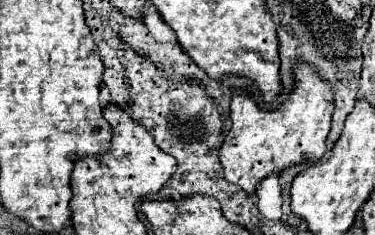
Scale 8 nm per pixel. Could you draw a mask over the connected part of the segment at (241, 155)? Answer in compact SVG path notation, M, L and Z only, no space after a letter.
M310 63L292 67L294 89L284 103L272 111L264 111L244 89L232 91L230 117L232 129L220 149L220 161L226 181L240 185L246 193L254 193L256 185L272 171L284 171L302 161L316 163L326 151L326 137L332 123L334 91L332 85Z

